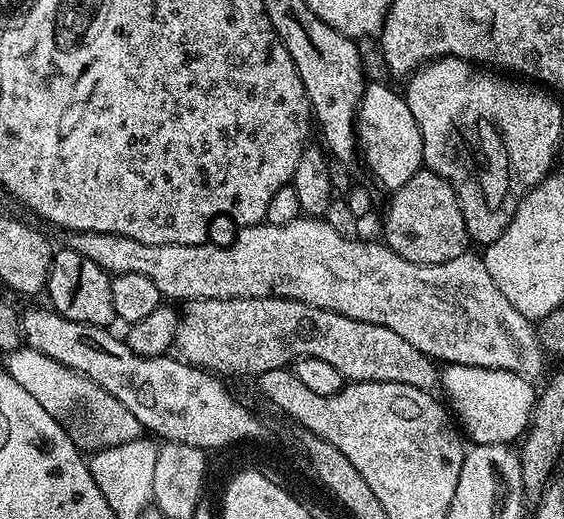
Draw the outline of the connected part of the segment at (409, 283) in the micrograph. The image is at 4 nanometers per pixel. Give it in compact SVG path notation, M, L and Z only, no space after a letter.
M301 217L290 221L286 225L274 225L265 221L256 224L254 227L239 228L235 233L237 234L236 240L229 247L215 247L215 242L212 241L199 243L198 245L146 245L142 241L134 241L130 237L122 237L121 235L98 233L97 231L81 231L71 236L72 243L70 243L70 247L71 250L82 253L82 257L90 257L90 261L94 261L102 270L112 275L142 273L142 277L150 277L150 281L154 281L154 285L158 285L161 296L168 301L176 301L172 299L180 299L179 301L187 301L189 299L267 299L269 297L298 299L302 303L309 303L311 307L333 311L339 315L350 317L354 321L366 321L374 325L382 325L386 329L394 329L394 333L398 333L398 337L406 337L406 341L410 341L410 345L414 345L414 349L426 353L430 358L444 365L458 363L460 365L474 366L477 369L508 370L516 375L524 375L525 378L531 381L538 380L537 378L544 371L546 352L544 346L540 343L540 338L536 335L533 320L522 317L522 313L518 313L518 309L514 309L514 305L510 305L510 301L506 301L506 297L502 297L502 289L498 289L498 285L494 285L494 277L490 277L484 260L479 254L465 253L454 257L454 261L422 265L414 261L406 261L406 257L394 253L388 248L388 244L383 241L363 243L360 237L338 233L338 229L334 229L320 217Z

